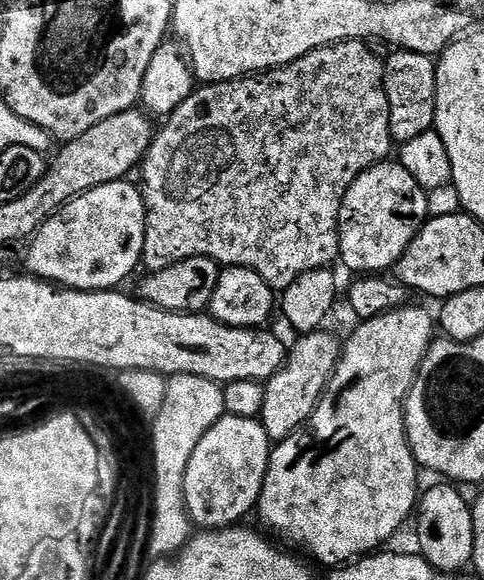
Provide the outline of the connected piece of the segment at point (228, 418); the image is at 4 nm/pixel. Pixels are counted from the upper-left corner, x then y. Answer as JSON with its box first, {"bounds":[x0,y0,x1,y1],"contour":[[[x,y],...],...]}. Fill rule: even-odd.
{"bounds":[183,414,273,527],"contour":[[[223,414],[207,430],[206,435],[191,453],[183,482],[183,504],[186,516],[199,524],[197,525],[199,527],[210,527],[215,524],[215,519],[222,519],[232,514],[248,516],[256,508],[265,485],[272,448],[273,440],[263,422],[249,415]]]}

